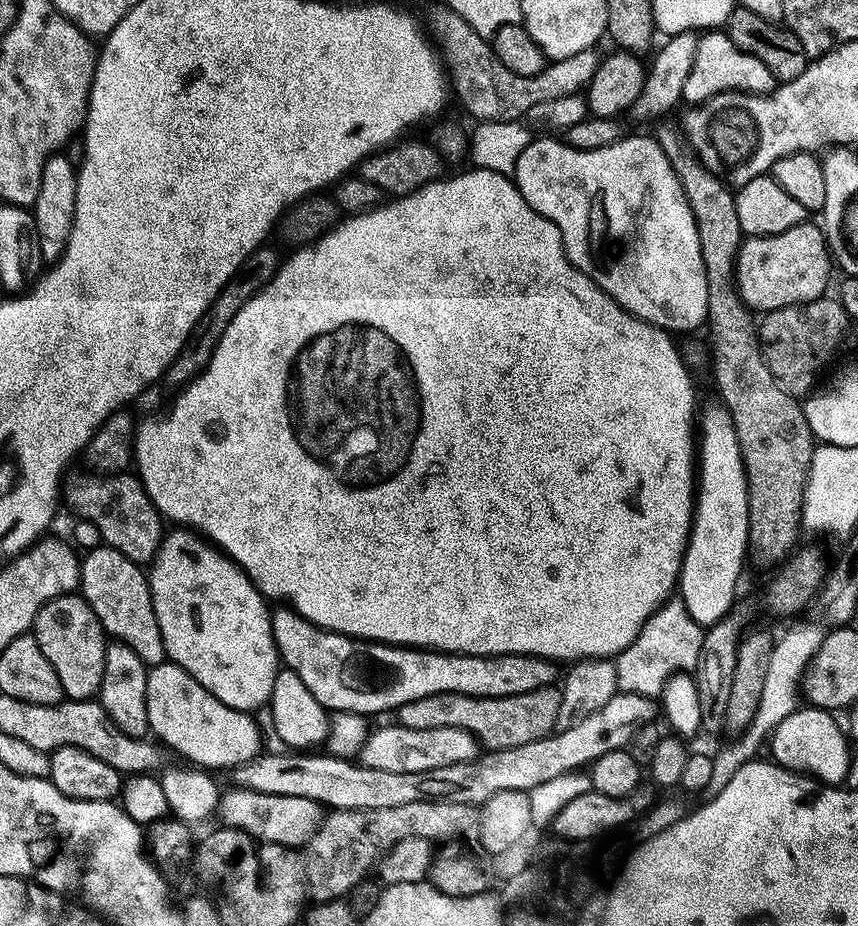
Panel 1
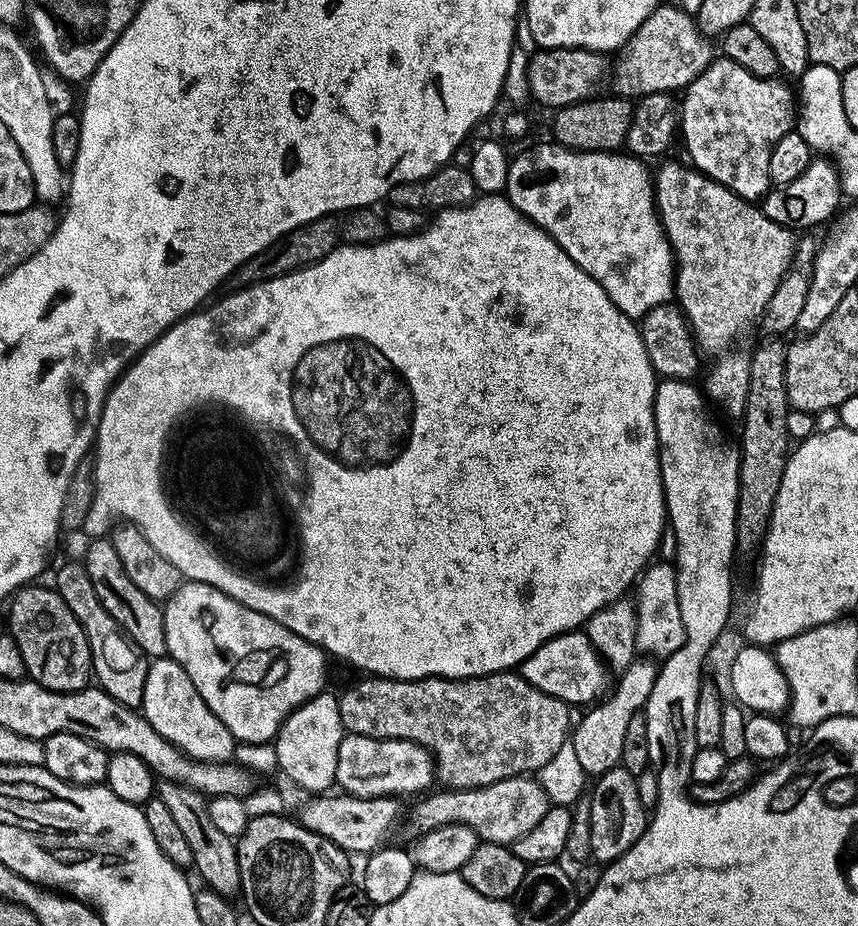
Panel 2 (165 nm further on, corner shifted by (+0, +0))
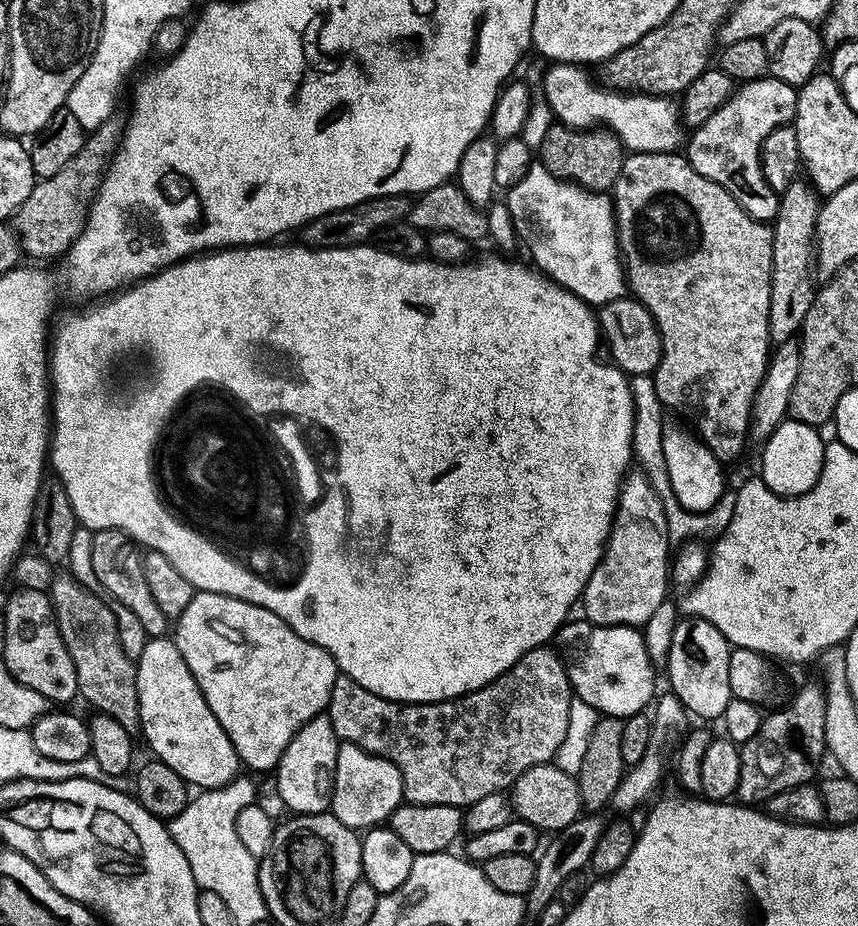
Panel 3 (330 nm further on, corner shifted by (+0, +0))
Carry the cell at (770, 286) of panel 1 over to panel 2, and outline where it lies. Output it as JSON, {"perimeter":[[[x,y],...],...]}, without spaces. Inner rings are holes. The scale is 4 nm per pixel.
{"perimeter":[[[665,159],[660,169],[654,172],[654,187],[656,189],[656,213],[660,216],[660,224],[664,228],[664,232],[668,235],[668,241],[672,247],[672,254],[676,257],[676,291],[674,293],[675,303],[684,312],[685,318],[688,319],[688,326],[692,330],[692,339],[696,341],[697,347],[703,352],[705,357],[712,359],[712,365],[703,373],[704,384],[702,383],[702,391],[713,405],[717,404],[722,411],[728,416],[743,417],[747,406],[747,388],[750,386],[750,366],[749,353],[747,351],[740,352],[739,340],[744,340],[748,336],[748,331],[765,315],[770,298],[774,298],[774,290],[778,290],[778,286],[782,282],[782,278],[788,273],[792,267],[792,256],[796,252],[798,243],[793,229],[786,226],[778,226],[778,222],[770,222],[770,218],[766,218],[763,207],[757,206],[753,201],[744,200],[738,194],[734,194],[726,186],[722,186],[718,182],[714,182],[709,176],[704,176],[695,168],[687,163],[679,164],[676,160]]]}

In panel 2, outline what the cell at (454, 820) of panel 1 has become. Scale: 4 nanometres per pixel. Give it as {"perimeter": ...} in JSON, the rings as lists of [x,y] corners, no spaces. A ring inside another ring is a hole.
{"perimeter":[[[531,775],[511,776],[494,782],[485,788],[453,788],[451,790],[432,790],[416,804],[412,812],[412,824],[421,833],[442,826],[461,824],[470,826],[485,844],[512,845],[515,840],[527,834],[542,818],[546,818],[550,801],[546,790],[542,790],[539,779]]]}

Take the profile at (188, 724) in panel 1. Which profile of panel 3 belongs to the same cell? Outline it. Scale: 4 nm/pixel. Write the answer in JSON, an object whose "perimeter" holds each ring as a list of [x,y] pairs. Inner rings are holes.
{"perimeter":[[[152,638],[142,650],[136,665],[136,689],[138,690],[138,706],[140,707],[139,731],[152,747],[151,755],[161,760],[170,770],[177,772],[190,786],[197,784],[197,789],[222,788],[235,780],[242,765],[226,730],[214,718],[214,710],[206,702],[194,674],[190,674],[190,666],[186,666],[186,658],[178,650],[175,639]]]}

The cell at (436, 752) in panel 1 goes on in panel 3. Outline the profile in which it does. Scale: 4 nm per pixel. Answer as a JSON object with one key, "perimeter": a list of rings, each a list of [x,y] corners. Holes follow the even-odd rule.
{"perimeter":[[[341,743],[334,770],[330,809],[331,815],[336,816],[338,822],[353,830],[367,830],[387,821],[394,809],[403,803],[404,776],[394,762],[354,744]]]}

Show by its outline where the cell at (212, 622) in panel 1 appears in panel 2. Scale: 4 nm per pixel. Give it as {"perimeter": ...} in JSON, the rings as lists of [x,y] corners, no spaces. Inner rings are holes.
{"perimeter":[[[188,580],[181,583],[163,609],[168,656],[177,660],[182,670],[190,674],[194,690],[202,694],[202,702],[214,710],[222,726],[226,726],[239,743],[266,744],[275,741],[287,716],[325,691],[324,679],[328,676],[330,660],[318,645],[306,642],[306,638],[274,622],[274,618],[258,614],[258,610],[250,610],[250,606],[242,606],[242,602],[222,594],[222,590],[197,580]]]}

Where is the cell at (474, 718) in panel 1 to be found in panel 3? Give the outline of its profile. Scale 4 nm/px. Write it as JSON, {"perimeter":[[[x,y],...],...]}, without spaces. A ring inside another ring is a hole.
{"perimeter":[[[545,646],[522,654],[522,658],[518,658],[518,662],[514,662],[514,666],[510,666],[510,670],[506,670],[486,686],[473,692],[467,692],[465,696],[456,696],[452,700],[439,700],[429,704],[403,704],[397,700],[387,700],[370,690],[366,690],[366,686],[358,686],[358,682],[354,682],[354,678],[340,674],[337,675],[334,682],[334,690],[330,690],[330,702],[326,713],[334,728],[334,734],[337,735],[340,742],[354,744],[362,750],[373,752],[376,756],[394,762],[398,766],[398,770],[404,776],[404,798],[407,803],[454,806],[464,810],[467,809],[468,805],[486,798],[486,794],[511,789],[517,778],[526,774],[526,770],[539,764],[551,764],[555,761],[558,746],[562,746],[562,738],[566,738],[566,726],[570,726],[570,702],[574,699],[574,693],[572,683],[568,680],[568,669],[564,667],[563,659],[557,651],[552,649],[551,652],[550,649],[551,647]]]}

